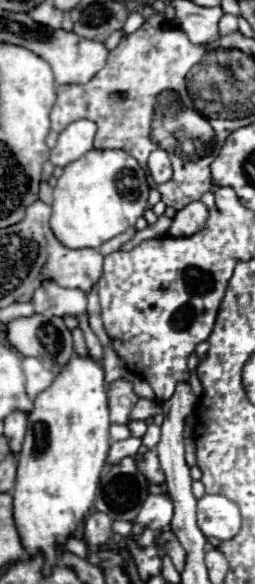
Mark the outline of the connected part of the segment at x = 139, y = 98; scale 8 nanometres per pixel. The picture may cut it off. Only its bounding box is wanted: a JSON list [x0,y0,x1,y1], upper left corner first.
[51,24,205,162]

